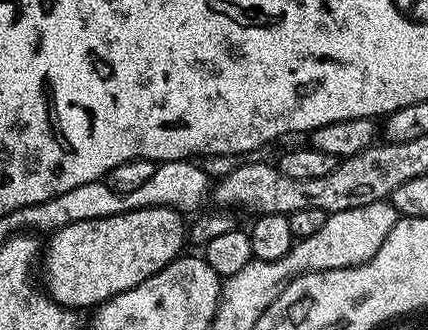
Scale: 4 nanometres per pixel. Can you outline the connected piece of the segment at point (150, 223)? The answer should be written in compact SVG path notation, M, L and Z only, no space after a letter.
M140 208L56 229L43 248L43 287L64 308L100 306L115 294L147 282L163 266L182 255L187 244L187 220L176 208Z

